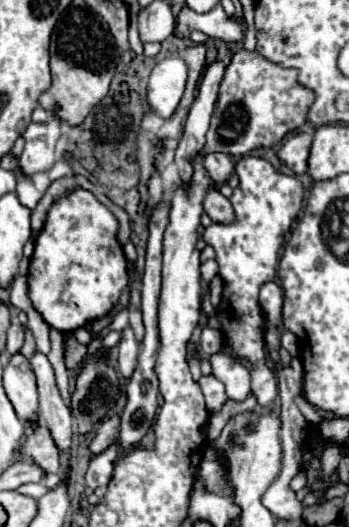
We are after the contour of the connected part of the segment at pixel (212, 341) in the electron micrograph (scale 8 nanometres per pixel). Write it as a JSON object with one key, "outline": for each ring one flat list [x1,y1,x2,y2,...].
{"outline":[[203,328,203,334,201,334,201,352,199,352,199,358,201,358,201,372,205,376,211,374,211,366,209,366,209,360,207,356,215,354,221,350,221,332,219,330,213,330,213,328]]}

